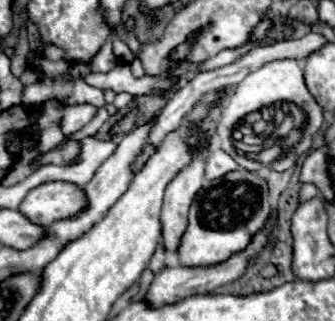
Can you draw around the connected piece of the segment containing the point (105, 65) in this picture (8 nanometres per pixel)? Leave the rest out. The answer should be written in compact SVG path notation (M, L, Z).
M113 34L107 38L107 42L101 46L101 50L91 60L91 70L93 72L109 72L117 64L117 58L111 52L111 44L113 44Z

